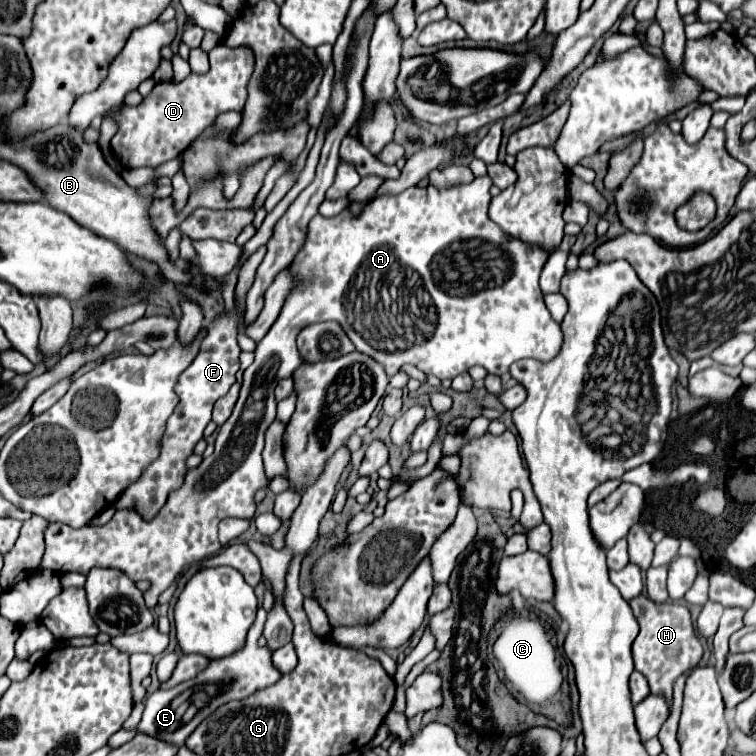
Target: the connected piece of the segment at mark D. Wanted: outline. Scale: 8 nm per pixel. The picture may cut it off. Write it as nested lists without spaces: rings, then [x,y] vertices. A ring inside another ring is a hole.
[[[219,43],[209,51],[209,61],[211,61],[211,69],[205,75],[191,73],[187,79],[183,79],[179,83],[175,83],[175,81],[157,83],[153,87],[153,91],[139,105],[135,105],[135,107],[125,105],[119,111],[119,115],[117,115],[119,131],[111,139],[111,151],[115,153],[115,157],[119,159],[119,163],[123,167],[157,167],[165,161],[171,161],[207,125],[211,125],[211,121],[215,121],[217,115],[227,113],[227,111],[243,111],[245,101],[247,101],[247,83],[253,73],[253,53],[247,47],[233,49],[233,47],[227,47],[225,43]]]

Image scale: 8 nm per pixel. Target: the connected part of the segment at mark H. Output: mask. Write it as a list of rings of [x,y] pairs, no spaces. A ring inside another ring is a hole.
[[[637,595],[629,601],[633,615],[641,627],[635,643],[633,643],[633,659],[635,671],[643,673],[649,681],[653,695],[663,695],[669,709],[673,705],[673,683],[679,675],[689,669],[695,669],[703,657],[703,645],[695,637],[691,613],[681,603],[653,603],[645,595]]]

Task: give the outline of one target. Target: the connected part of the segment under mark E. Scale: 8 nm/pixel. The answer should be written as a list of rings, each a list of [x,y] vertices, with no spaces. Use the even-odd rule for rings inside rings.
[[[257,621],[249,629],[245,645],[239,651],[235,651],[219,661],[211,661],[209,667],[203,669],[197,677],[183,681],[171,689],[157,689],[155,693],[151,693],[145,701],[143,719],[137,725],[137,731],[181,747],[185,743],[185,739],[195,731],[199,721],[203,721],[203,717],[213,713],[219,705],[233,701],[233,699],[243,699],[243,697],[255,693],[257,689],[263,689],[263,687],[279,681],[281,673],[271,665],[271,651],[267,647],[257,645],[261,625],[263,625],[263,621]]]

